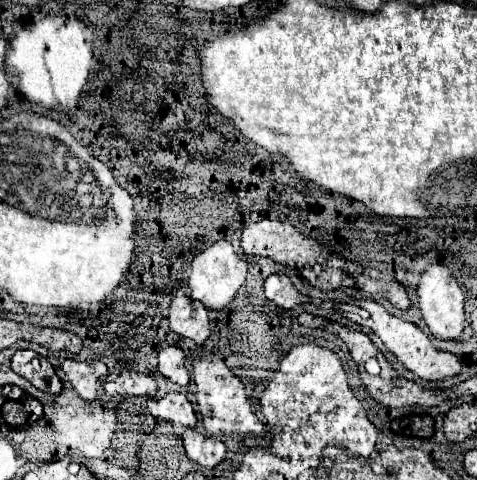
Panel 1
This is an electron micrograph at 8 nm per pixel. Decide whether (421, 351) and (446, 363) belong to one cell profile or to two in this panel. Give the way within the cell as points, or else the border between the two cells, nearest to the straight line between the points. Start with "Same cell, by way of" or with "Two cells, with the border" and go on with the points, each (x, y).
Same cell, by way of (430, 358)

